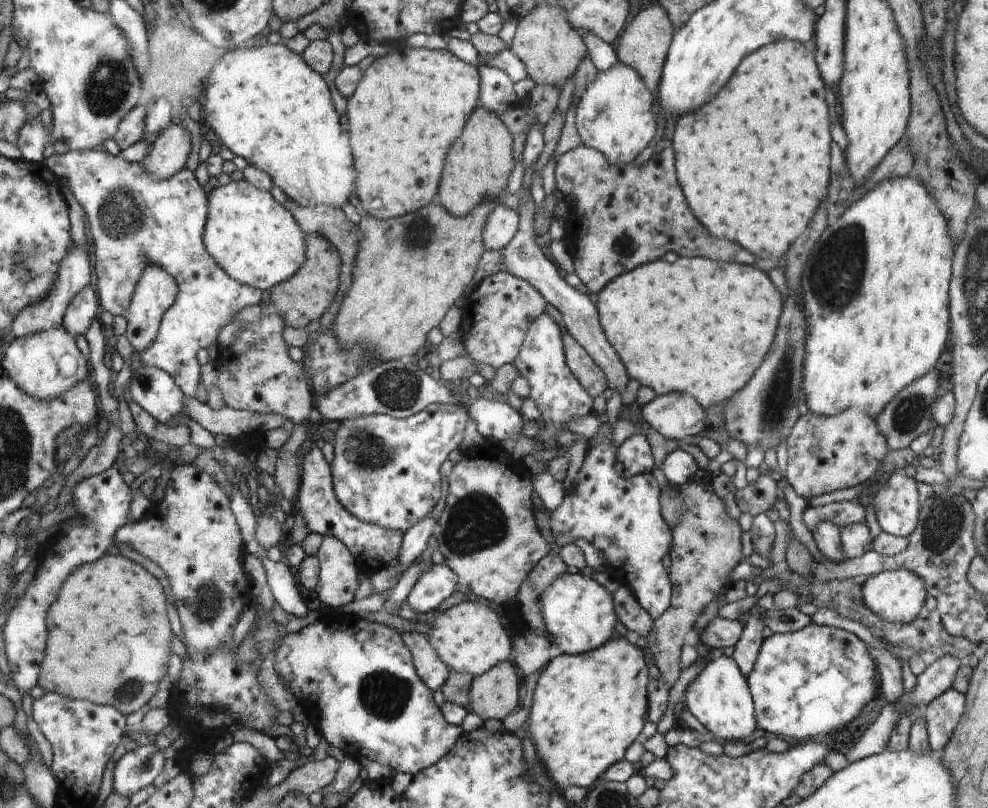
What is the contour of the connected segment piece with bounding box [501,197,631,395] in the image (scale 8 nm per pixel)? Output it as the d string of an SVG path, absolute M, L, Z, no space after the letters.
M532 197L520 200L519 208L519 227L514 238L503 248L502 266L507 273L513 274L526 282L531 283L541 291L541 295L547 303L554 305L562 314L566 330L579 342L588 353L593 357L594 362L602 369L607 376L608 388L616 388L620 395L624 392L626 384L631 378L625 369L619 354L606 338L602 325L599 321L599 314L592 300L579 291L575 290L566 283L566 280L558 275L556 266L542 253L536 243L536 233L534 232L534 203Z

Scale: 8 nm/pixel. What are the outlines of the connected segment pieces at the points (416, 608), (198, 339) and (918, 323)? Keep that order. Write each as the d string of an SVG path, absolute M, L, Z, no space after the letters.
M446 563L433 564L420 574L406 602L420 618L433 615L440 603L455 590L456 583L456 573Z
M104 148L89 150L83 153L70 150L64 155L54 153L46 164L60 179L68 178L73 194L84 208L91 226L97 263L97 286L102 309L115 316L127 316L133 303L133 296L141 284L146 270L152 265L162 267L174 277L179 288L176 302L163 314L158 340L152 348L136 355L136 361L143 366L152 366L166 371L171 375L186 397L194 399L200 386L200 363L196 362L196 352L200 348L210 348L216 344L218 332L245 306L260 304L262 292L257 287L238 284L212 258L205 245L206 194L202 186L196 182L194 172L186 166L160 180L154 173L145 169L144 162L133 163L122 156L111 154Z
M913 174L906 178L882 181L864 196L854 200L852 206L846 209L840 217L830 221L810 251L807 263L803 266L803 275L800 281L803 311L807 322L801 390L802 398L810 413L833 417L846 409L861 407L875 419L906 385L924 377L934 368L938 356L946 348L944 344L948 340L948 322L952 322L952 316L948 316L948 284L951 281L950 268L953 268L953 254L954 246L951 242L949 223L946 222L945 215L941 213L941 210L938 210L933 195Z

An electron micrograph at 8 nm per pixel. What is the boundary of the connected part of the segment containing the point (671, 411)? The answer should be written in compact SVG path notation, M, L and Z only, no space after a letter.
M668 393L665 395L657 395L657 398L649 402L648 405L644 405L640 408L642 411L643 419L655 430L658 431L662 436L666 438L674 439L679 441L685 439L687 436L696 436L704 430L709 430L707 426L707 416L705 410L700 406L700 403L688 393Z

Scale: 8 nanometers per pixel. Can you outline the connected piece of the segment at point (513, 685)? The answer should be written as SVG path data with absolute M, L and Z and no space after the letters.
M501 662L494 665L488 673L473 677L472 690L470 690L471 712L474 712L485 721L489 718L503 720L516 706L518 706L518 676L510 662Z

